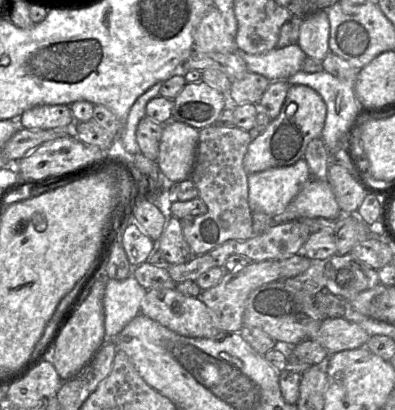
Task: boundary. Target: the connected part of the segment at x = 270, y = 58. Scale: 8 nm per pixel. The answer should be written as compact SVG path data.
M297 43L284 48L274 48L266 53L253 55L238 50L235 52L246 63L247 70L260 74L270 81L287 80L301 71L307 57Z

